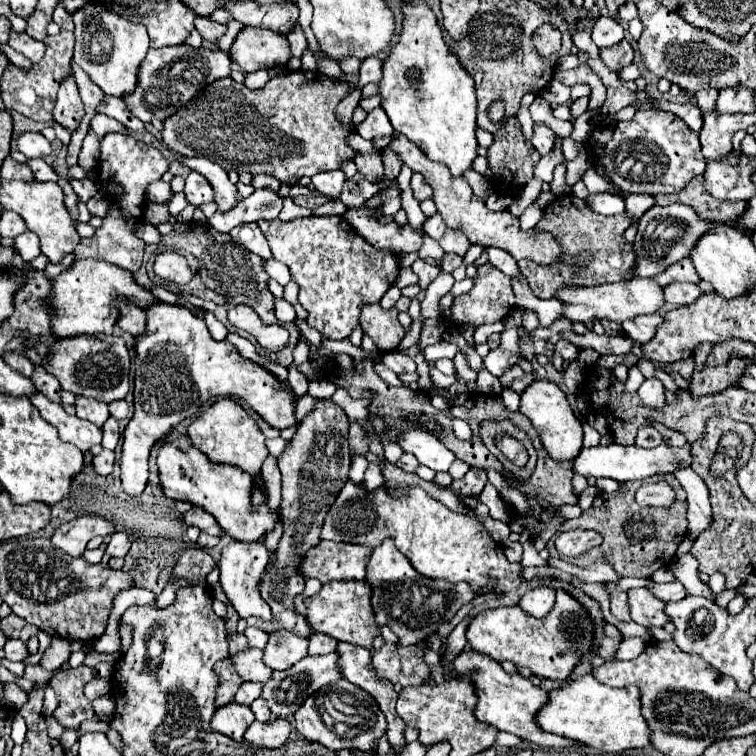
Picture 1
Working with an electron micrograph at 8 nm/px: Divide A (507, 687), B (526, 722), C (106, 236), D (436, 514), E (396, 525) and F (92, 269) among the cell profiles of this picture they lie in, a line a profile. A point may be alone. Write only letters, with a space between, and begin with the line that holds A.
A B
C
D E
F

